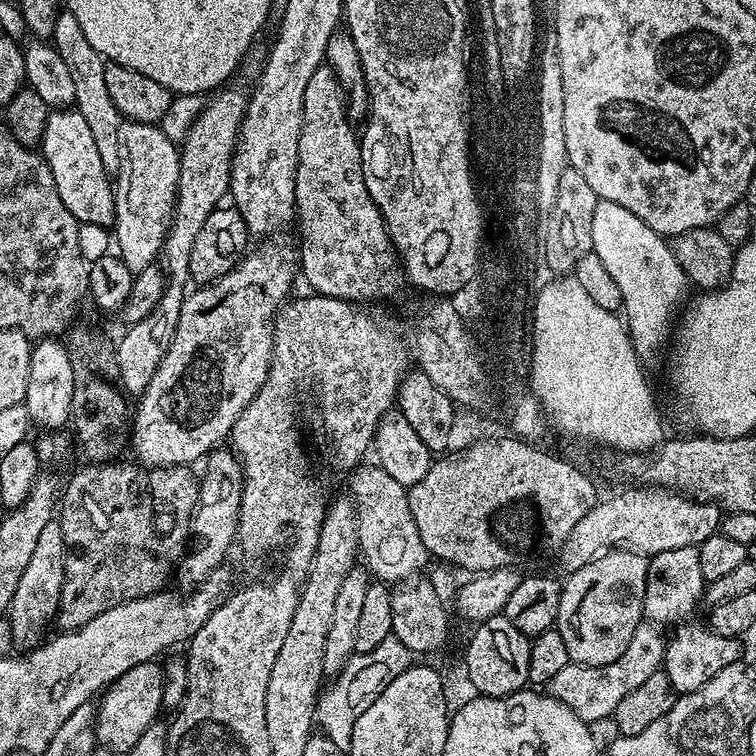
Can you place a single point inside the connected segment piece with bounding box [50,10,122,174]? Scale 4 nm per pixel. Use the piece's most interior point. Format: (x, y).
(86, 66)

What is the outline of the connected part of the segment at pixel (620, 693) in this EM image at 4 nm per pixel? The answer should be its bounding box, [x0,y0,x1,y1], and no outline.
[546,622,666,722]

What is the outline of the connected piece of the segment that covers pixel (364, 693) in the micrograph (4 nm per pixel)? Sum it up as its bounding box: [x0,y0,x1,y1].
[314,635,413,754]

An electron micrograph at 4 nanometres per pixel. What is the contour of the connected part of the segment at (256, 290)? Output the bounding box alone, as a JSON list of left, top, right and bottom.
[130,238,298,468]

